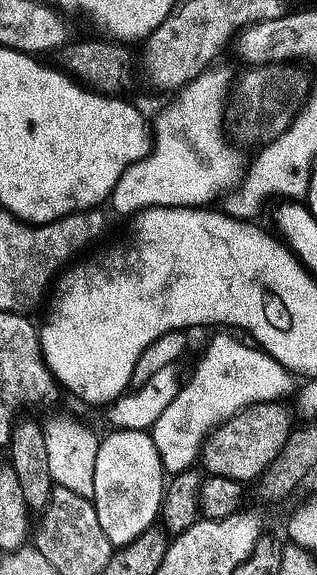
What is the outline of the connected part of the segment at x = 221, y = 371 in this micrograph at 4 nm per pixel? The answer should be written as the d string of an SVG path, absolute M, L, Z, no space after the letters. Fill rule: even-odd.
M228 332L214 337L208 344L202 360L197 364L192 378L181 387L174 402L167 407L162 418L158 420L152 429L155 444L160 452L163 465L168 474L179 474L191 469L198 460L199 452L203 449L204 441L215 428L219 428L230 418L234 417L242 409L250 408L256 404L277 403L292 388L293 375L287 368L277 362L271 355L259 347L246 346L236 340Z

